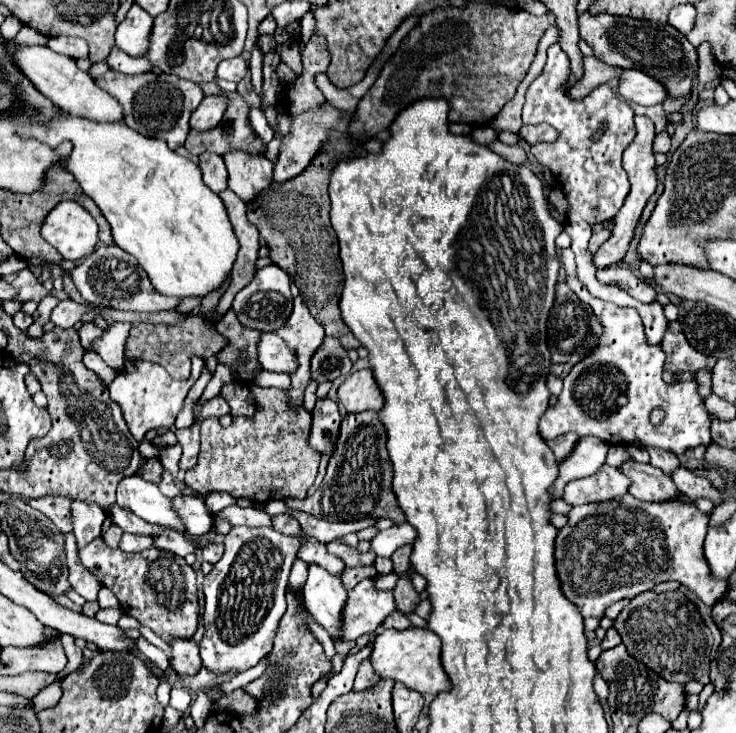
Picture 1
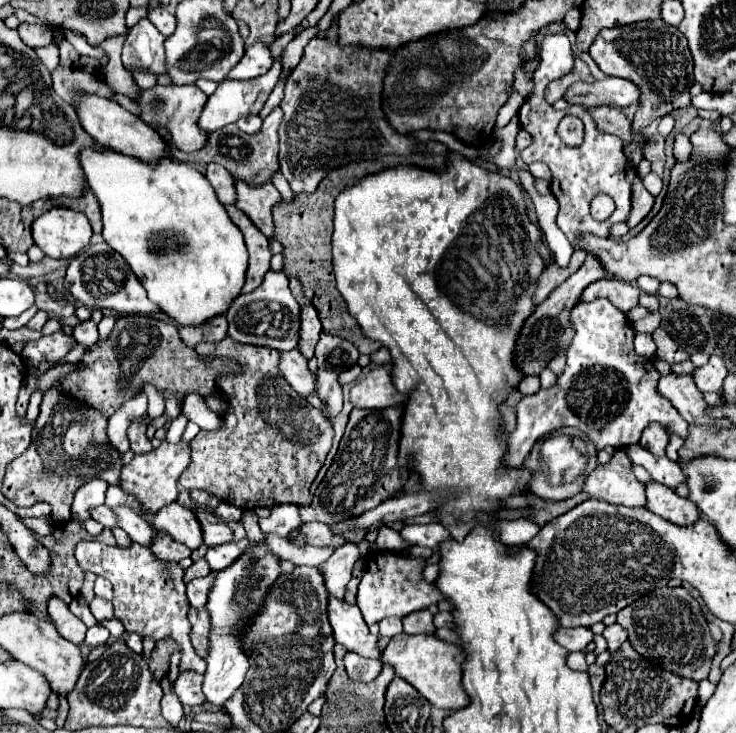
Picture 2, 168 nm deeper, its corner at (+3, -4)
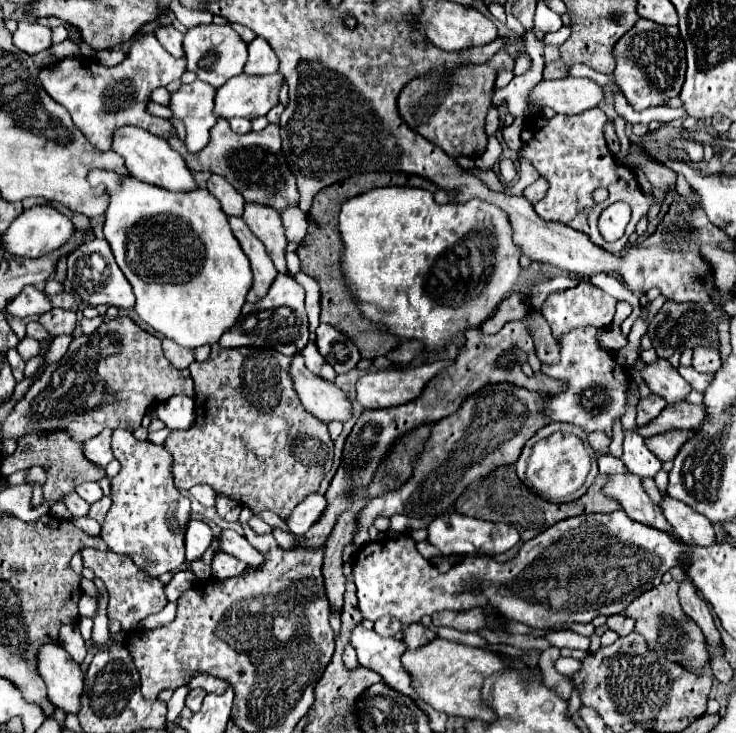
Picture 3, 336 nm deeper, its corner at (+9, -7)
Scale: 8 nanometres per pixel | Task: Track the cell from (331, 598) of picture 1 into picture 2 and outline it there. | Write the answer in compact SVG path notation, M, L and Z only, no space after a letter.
M330 596L328 616L338 644L346 646L346 650L352 650L364 658L382 658L378 636L372 636L368 632L362 612L356 606L350 606L348 602Z

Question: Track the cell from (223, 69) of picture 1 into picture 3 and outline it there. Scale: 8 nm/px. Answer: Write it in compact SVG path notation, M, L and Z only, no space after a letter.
M256 37L248 43L248 61L244 67L246 75L270 75L278 71L278 57L266 39Z

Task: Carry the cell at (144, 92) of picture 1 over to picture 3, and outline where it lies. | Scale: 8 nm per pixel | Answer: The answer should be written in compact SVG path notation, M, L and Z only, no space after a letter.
M198 79L190 85L182 85L176 93L170 93L168 107L172 109L172 115L178 117L186 127L184 145L190 153L202 151L210 143L210 129L218 121L212 111L214 93L214 87Z

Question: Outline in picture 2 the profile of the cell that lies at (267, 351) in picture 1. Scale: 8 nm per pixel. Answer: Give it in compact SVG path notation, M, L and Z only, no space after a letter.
M300 350L282 352L280 356L280 370L288 384L302 396L308 398L316 394L316 374L308 370L308 360L302 356Z

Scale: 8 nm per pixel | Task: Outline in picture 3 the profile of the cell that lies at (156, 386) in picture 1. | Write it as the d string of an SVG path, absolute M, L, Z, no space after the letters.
M104 429L100 435L92 437L90 441L84 441L84 455L100 467L106 467L114 455L112 455L112 447L110 447L110 437L112 437L112 429Z

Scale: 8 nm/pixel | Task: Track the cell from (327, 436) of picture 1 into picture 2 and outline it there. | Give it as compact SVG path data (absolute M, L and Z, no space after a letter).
M318 368L318 396L328 406L328 418L334 418L342 410L342 386L338 382L338 372L328 372Z

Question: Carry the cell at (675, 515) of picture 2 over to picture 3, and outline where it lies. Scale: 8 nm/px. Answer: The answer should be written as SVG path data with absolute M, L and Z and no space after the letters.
M664 495L658 507L670 523L672 533L678 535L678 539L682 539L684 543L710 545L716 539L712 523L704 515L690 509L686 503L680 503L678 499Z

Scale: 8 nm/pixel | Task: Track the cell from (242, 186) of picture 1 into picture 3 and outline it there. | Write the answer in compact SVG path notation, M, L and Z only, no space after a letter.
M246 203L242 219L250 227L250 231L264 243L270 259L274 261L278 273L286 273L286 261L284 261L284 249L286 249L286 237L280 221L280 213L274 211L274 207L260 205L260 203Z

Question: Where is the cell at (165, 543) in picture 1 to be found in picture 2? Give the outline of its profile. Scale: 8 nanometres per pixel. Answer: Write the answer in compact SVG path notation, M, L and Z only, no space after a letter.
M116 506L116 508L112 508L112 512L116 514L118 528L122 528L132 538L132 542L138 542L142 546L150 544L150 540L154 538L154 532L148 526L148 522L144 522L132 508Z

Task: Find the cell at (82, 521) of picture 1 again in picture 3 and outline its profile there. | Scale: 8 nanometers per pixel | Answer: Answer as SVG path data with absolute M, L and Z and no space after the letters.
M82 483L76 487L76 493L88 503L96 503L102 499L102 489L98 483Z

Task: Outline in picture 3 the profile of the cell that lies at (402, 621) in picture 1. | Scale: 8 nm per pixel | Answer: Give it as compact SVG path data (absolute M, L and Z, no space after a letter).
M388 615L388 617L382 617L374 623L374 631L382 637L396 637L402 631L402 623Z

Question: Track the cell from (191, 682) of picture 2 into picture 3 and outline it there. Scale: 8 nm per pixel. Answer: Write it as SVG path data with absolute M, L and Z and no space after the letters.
M192 689L190 693L188 693L188 697L186 697L186 707L190 709L190 711L194 711L194 713L198 713L200 711L200 707L202 707L202 699L204 699L204 691L202 689Z

